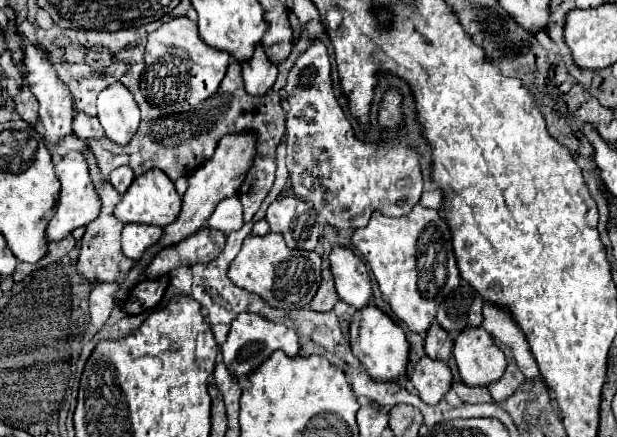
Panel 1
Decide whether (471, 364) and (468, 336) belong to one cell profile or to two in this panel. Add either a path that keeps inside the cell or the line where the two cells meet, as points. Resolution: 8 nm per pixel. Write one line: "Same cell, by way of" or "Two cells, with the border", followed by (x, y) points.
Same cell, by way of (467, 350)

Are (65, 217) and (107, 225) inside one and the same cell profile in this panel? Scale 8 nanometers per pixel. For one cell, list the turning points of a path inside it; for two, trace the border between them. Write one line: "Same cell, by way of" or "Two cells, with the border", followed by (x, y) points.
Two cells, with the border (81, 151), (88, 163), (91, 179), (101, 200), (101, 210), (98, 217), (92, 220), (86, 227)

